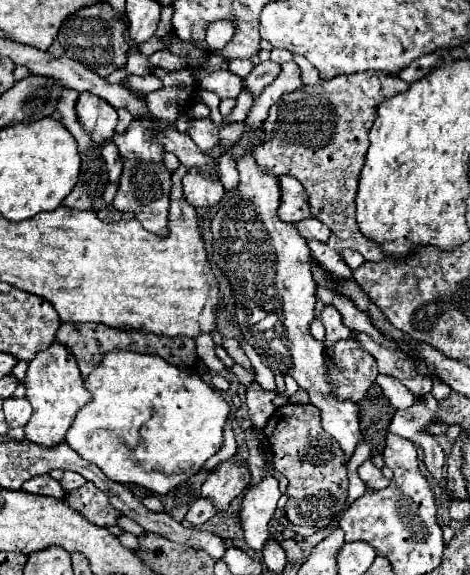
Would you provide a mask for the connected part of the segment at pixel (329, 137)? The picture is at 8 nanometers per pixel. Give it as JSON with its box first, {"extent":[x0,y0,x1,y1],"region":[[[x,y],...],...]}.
{"extent":[252,72,408,262],"region":[[[384,72],[342,74],[318,86],[302,86],[284,94],[264,120],[264,140],[252,148],[260,170],[270,174],[288,174],[308,192],[312,218],[324,222],[332,236],[328,246],[342,254],[346,248],[360,252],[370,262],[386,260],[388,254],[376,242],[368,242],[356,222],[356,188],[368,150],[368,130],[376,118],[376,106],[384,98],[406,90],[408,84],[398,76]]]}

